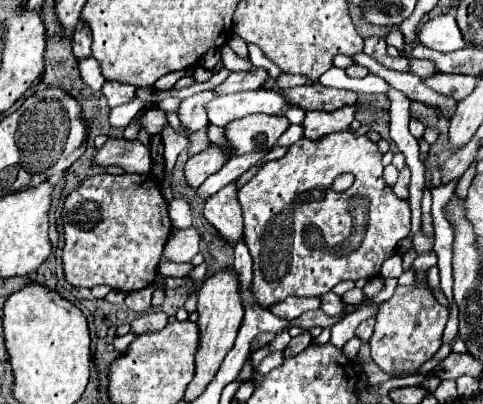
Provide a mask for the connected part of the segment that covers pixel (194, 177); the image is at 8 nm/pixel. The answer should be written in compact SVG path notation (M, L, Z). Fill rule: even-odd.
M207 147L205 151L193 155L187 163L185 163L185 179L189 183L189 187L197 189L209 175L213 175L215 171L219 171L227 161L229 161L231 149L223 151L219 147Z

